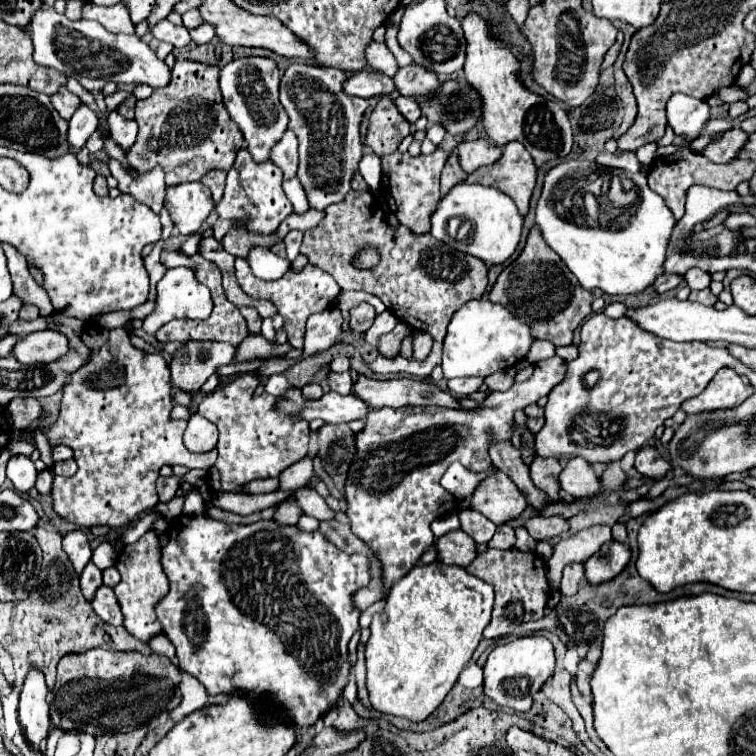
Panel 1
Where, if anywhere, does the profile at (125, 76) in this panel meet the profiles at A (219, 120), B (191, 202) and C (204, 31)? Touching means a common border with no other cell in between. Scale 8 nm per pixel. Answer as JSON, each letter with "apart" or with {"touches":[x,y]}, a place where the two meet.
{"A":{"touches":[167,84]},"B":"apart","C":"apart"}

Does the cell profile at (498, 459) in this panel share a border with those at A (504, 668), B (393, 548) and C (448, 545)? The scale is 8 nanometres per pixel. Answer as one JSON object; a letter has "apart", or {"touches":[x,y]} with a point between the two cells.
{"A":"apart","B":{"touches":[490,445]},"C":"apart"}

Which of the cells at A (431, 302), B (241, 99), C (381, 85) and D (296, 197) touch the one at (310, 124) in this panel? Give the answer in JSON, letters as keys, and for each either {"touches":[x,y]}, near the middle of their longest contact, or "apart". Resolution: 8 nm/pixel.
{"A":{"touches":[338,202]},"B":{"touches":[281,102]},"C":{"touches":[351,95]},"D":{"touches":[304,190]}}

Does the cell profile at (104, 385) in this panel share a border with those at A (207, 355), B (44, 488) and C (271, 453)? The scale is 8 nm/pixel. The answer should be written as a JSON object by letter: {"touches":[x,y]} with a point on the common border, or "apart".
{"A":{"touches":[169,376]},"B":{"touches":[51,484]},"C":{"touches":[216,458]}}

